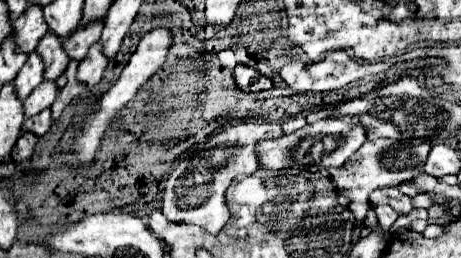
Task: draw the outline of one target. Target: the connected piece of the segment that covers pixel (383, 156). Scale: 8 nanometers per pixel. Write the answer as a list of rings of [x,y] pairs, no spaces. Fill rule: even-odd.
[[[379,138],[379,140],[367,140],[359,152],[347,160],[341,168],[331,168],[329,174],[333,178],[335,188],[345,194],[347,198],[351,198],[351,206],[349,210],[355,214],[355,224],[363,226],[369,204],[367,198],[373,190],[377,188],[389,188],[389,186],[399,186],[403,182],[413,180],[415,176],[419,176],[419,172],[423,170],[423,164],[429,156],[431,146],[427,142],[423,144],[409,144],[409,142],[399,142],[399,140],[391,140],[391,138]]]

